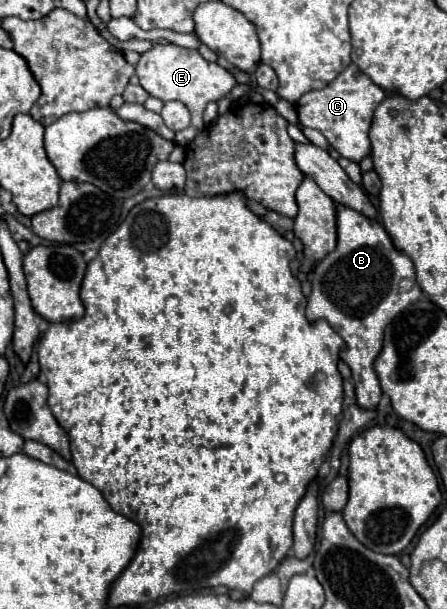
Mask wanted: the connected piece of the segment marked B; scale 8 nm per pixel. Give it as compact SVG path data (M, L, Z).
M337 204L337 248L317 264L311 284L313 284L313 290L309 294L307 318L311 322L319 318L327 320L331 328L345 340L347 350L341 352L341 360L349 368L353 368L357 404L361 408L375 408L381 398L381 386L379 386L379 378L375 374L373 362L379 356L379 350L383 350L383 330L397 314L401 314L405 308L415 304L421 296L411 258L407 258L407 254L395 248L389 234L377 220L369 220L361 216L359 212Z

